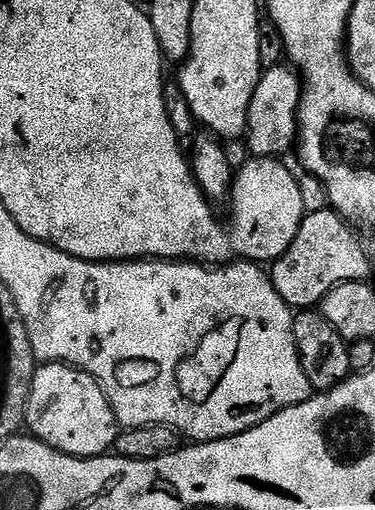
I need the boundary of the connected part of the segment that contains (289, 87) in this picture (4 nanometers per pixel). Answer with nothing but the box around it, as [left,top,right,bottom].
[245,63,301,158]

